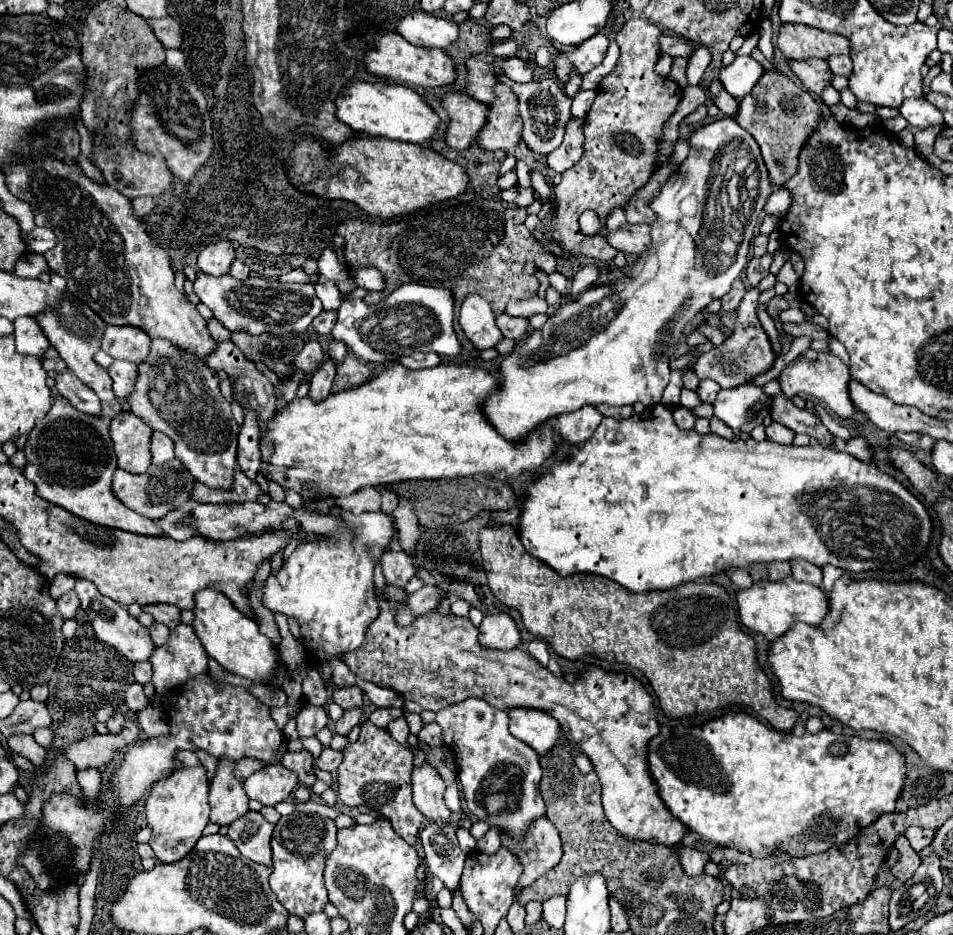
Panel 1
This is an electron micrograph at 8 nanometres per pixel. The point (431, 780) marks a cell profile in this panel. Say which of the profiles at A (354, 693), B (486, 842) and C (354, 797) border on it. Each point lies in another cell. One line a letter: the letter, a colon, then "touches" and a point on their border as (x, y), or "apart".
A: apart
B: apart
C: touches (412, 796)

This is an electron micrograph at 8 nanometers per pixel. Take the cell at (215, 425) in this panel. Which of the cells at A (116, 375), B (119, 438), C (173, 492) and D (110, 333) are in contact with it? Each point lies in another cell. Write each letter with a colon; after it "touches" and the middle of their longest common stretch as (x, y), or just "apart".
A: touches (133, 384)
B: touches (139, 418)
C: touches (185, 469)
D: touches (148, 353)

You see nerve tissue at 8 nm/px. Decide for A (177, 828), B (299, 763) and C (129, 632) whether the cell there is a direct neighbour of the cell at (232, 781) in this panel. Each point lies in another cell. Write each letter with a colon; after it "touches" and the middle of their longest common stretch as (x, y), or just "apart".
A: touches (209, 801)
B: apart
C: apart

